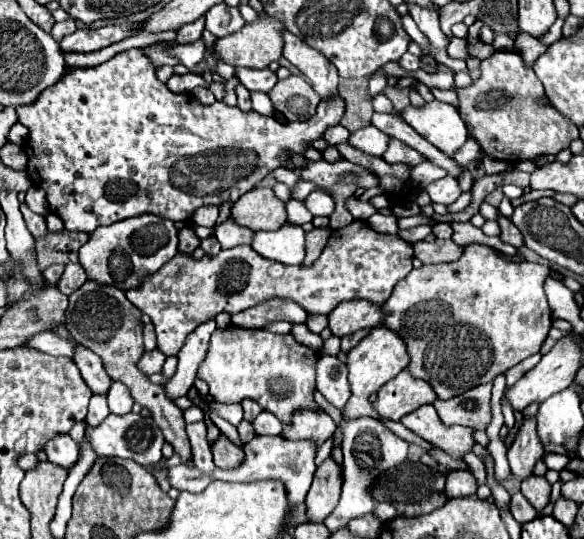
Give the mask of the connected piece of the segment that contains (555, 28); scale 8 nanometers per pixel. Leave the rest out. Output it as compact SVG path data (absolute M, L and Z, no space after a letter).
M556 20L554 24L552 24L552 28L542 36L542 38L538 38L542 44L546 44L548 46L548 42L556 42L558 38L562 38L562 24L564 24L564 20Z

